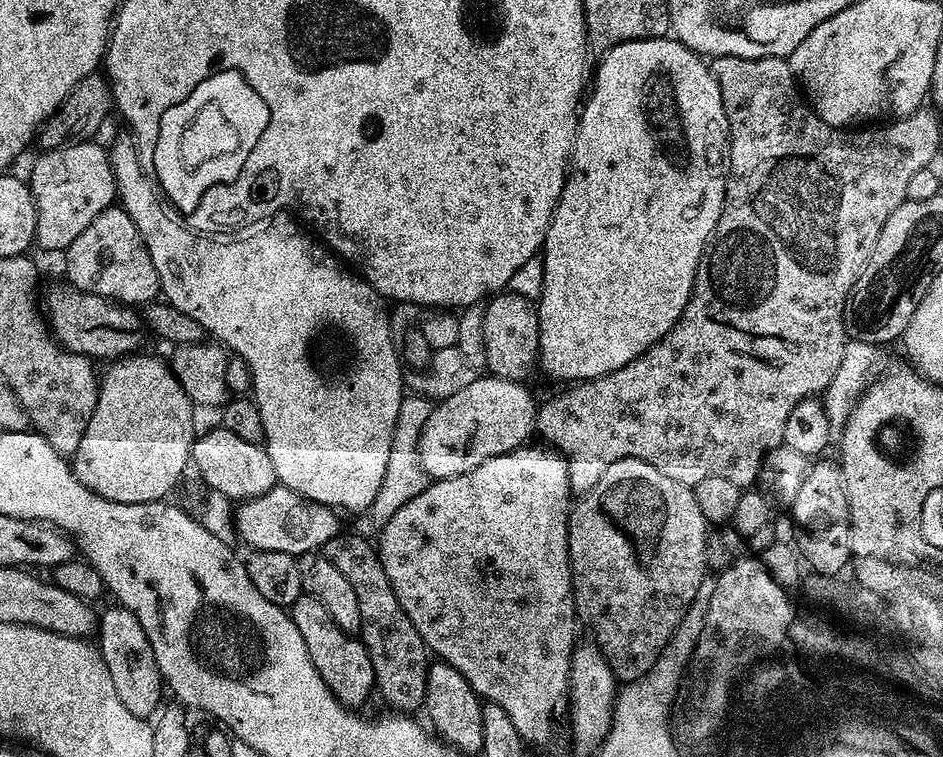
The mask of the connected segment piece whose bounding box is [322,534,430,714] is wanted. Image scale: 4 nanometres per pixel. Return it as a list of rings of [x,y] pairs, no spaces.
[[[341,534],[336,536],[329,544],[325,544],[322,554],[346,574],[346,579],[350,581],[350,586],[354,586],[354,594],[358,594],[358,610],[362,613],[360,623],[359,639],[363,640],[366,650],[370,654],[370,662],[374,666],[376,675],[375,691],[380,692],[380,696],[389,704],[389,709],[395,710],[400,714],[415,713],[415,708],[419,709],[424,702],[426,694],[426,682],[428,681],[428,665],[430,663],[430,653],[424,639],[414,630],[414,622],[402,610],[398,598],[394,594],[394,586],[390,586],[390,578],[386,578],[386,570],[382,570],[380,553],[377,545],[372,544],[364,536],[347,536]]]

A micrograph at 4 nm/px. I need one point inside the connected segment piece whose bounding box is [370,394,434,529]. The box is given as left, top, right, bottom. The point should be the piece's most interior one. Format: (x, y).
(404, 479)

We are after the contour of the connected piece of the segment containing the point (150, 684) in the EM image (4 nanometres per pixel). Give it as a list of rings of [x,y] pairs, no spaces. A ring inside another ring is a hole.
[[[120,605],[111,606],[104,614],[99,615],[97,623],[97,645],[106,662],[114,683],[118,698],[130,714],[135,717],[151,719],[159,709],[159,702],[164,695],[164,683],[158,670],[154,650],[150,647],[146,632],[138,618],[128,608]],[[99,637],[99,639],[98,639]]]

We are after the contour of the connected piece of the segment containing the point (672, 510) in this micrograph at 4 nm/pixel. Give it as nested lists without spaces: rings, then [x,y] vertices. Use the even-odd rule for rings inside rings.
[[[622,458],[614,462],[594,482],[594,486],[588,492],[583,493],[573,503],[568,513],[568,561],[572,567],[572,596],[576,599],[576,615],[579,623],[588,627],[591,639],[594,641],[604,660],[610,666],[610,670],[616,675],[617,681],[631,682],[642,678],[654,666],[654,662],[662,654],[664,647],[670,642],[674,630],[682,622],[686,610],[694,602],[694,594],[698,594],[698,586],[706,579],[706,565],[704,555],[706,554],[706,538],[710,531],[710,525],[706,518],[702,518],[702,509],[698,501],[694,499],[691,484],[674,482],[674,478],[666,478],[662,470],[654,470],[646,462],[638,458]]]

